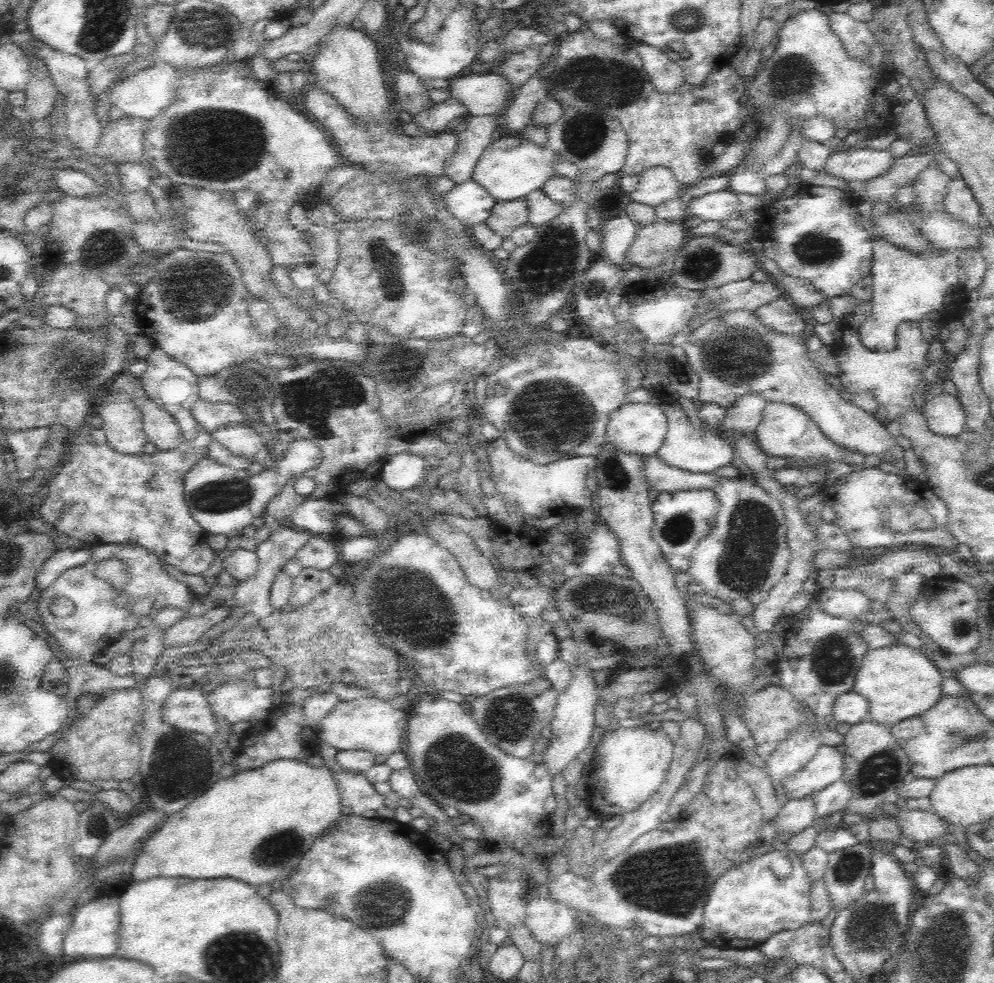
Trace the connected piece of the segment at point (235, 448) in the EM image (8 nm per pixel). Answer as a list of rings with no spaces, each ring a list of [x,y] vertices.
[[[222,424],[214,434],[212,440],[220,442],[232,456],[242,456],[254,460],[254,456],[268,448],[268,444],[262,440],[262,434],[252,428],[252,424]]]

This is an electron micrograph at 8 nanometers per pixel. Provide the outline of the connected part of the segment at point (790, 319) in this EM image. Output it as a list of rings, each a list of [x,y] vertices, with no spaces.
[[[784,296],[774,298],[770,304],[762,304],[760,308],[756,308],[756,316],[762,320],[762,324],[782,334],[802,334],[804,332],[802,316],[798,316],[794,302],[786,300]]]

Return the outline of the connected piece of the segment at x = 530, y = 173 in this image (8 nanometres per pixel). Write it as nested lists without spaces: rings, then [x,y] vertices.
[[[512,134],[506,138],[496,138],[480,156],[480,160],[474,166],[472,180],[482,186],[496,202],[514,202],[524,200],[526,194],[530,194],[536,188],[542,188],[542,184],[554,176],[552,168],[552,156],[546,148],[526,140],[522,134]]]

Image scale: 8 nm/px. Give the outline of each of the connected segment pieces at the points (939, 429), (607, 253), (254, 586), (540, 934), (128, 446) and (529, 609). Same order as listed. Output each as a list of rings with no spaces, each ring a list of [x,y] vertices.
[[[926,394],[926,400],[924,400],[924,416],[926,416],[926,422],[928,422],[928,428],[934,432],[934,434],[940,434],[940,436],[946,436],[946,438],[952,438],[952,436],[958,436],[964,432],[964,408],[962,404],[958,402],[956,396],[950,396],[950,394]]]
[[[626,214],[604,222],[604,226],[600,228],[600,234],[602,234],[600,258],[616,266],[626,264],[626,250],[630,248],[636,236],[636,230],[638,230],[636,222]]]
[[[278,528],[276,532],[272,532],[272,536],[258,544],[258,550],[256,550],[256,572],[254,576],[248,576],[246,580],[240,580],[240,586],[236,586],[236,594],[234,594],[234,606],[232,610],[234,612],[246,612],[246,614],[254,614],[258,618],[264,618],[272,612],[276,612],[270,604],[270,592],[272,592],[272,584],[276,580],[278,574],[282,574],[282,568],[290,562],[290,558],[302,548],[306,546],[306,542],[310,540],[310,534],[308,532],[298,532],[296,528]]]
[[[540,896],[526,904],[524,924],[536,942],[548,948],[556,948],[560,940],[568,938],[568,934],[576,930],[574,926],[582,926],[582,918],[552,896]]]
[[[110,394],[102,406],[100,406],[100,418],[102,418],[102,430],[106,432],[106,448],[112,448],[116,454],[142,454],[146,448],[146,432],[142,424],[142,412],[132,402],[128,394]]]
[[[512,586],[510,590],[510,604],[514,606],[514,610],[520,616],[528,616],[528,618],[542,618],[542,610],[548,606],[548,602],[552,602],[552,594],[550,588],[546,586],[534,586],[534,588],[524,588],[524,586]]]

